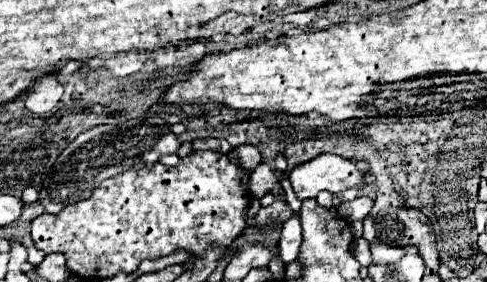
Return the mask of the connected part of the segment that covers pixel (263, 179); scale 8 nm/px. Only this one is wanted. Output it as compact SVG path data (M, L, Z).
M260 164L252 178L250 178L250 190L254 190L254 196L262 196L262 194L274 194L276 198L286 200L284 190L280 186L280 180L276 178L276 174L270 170L268 164Z

